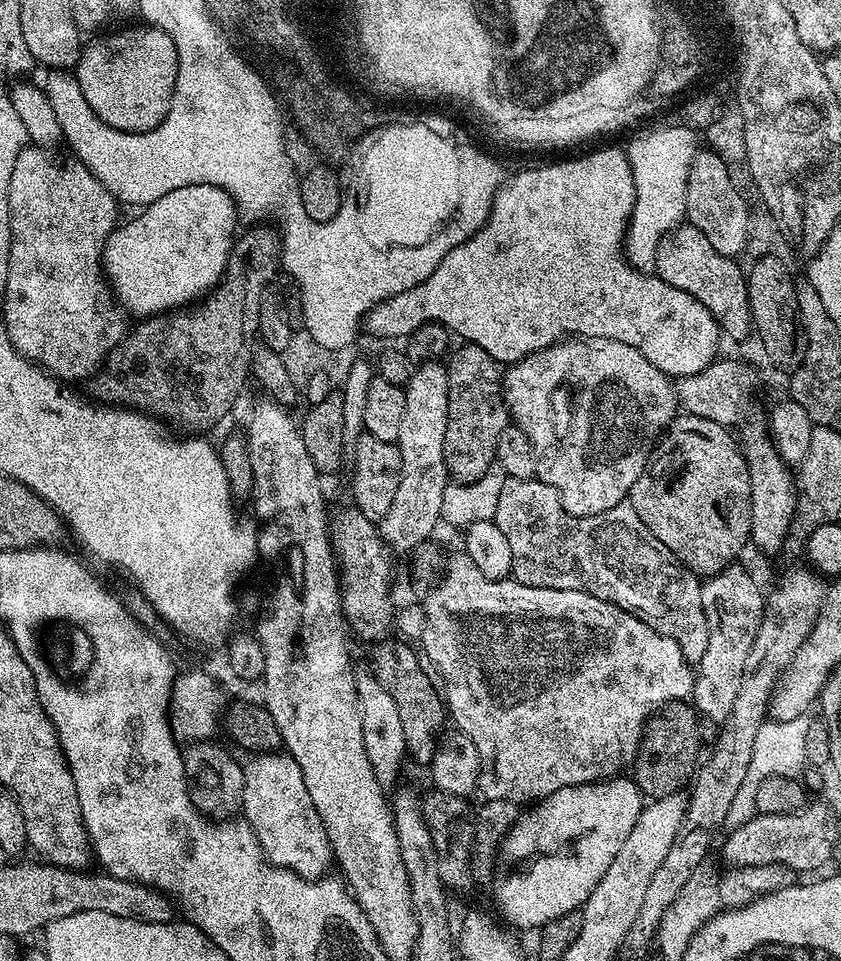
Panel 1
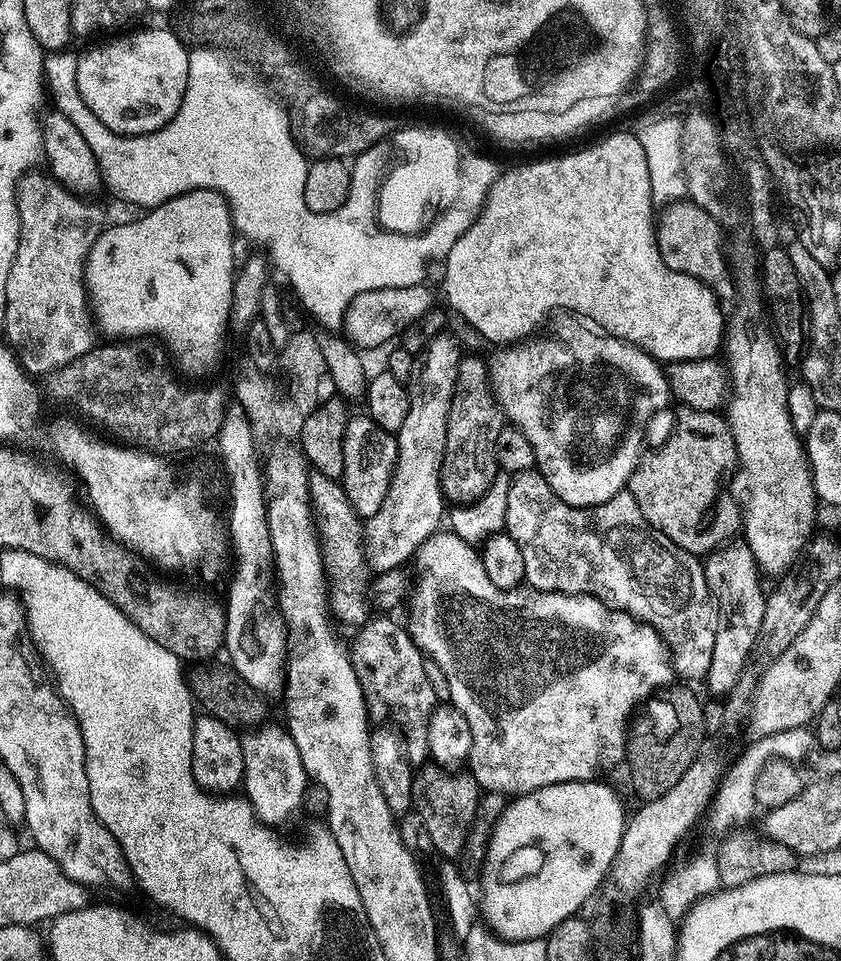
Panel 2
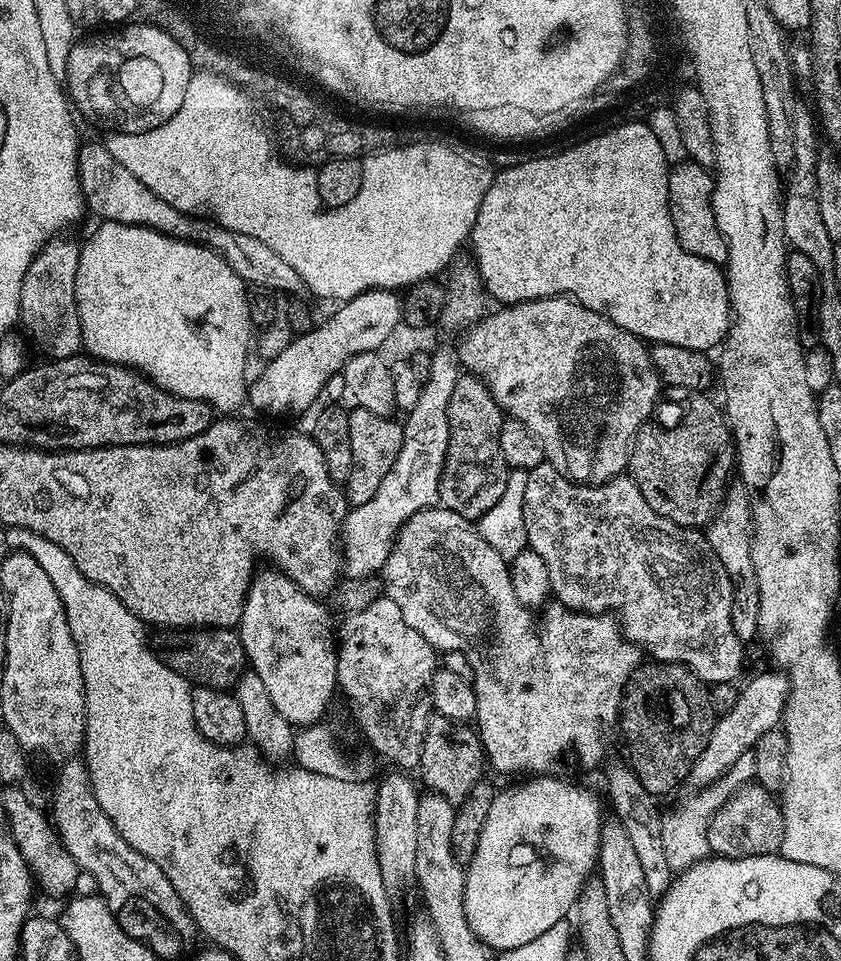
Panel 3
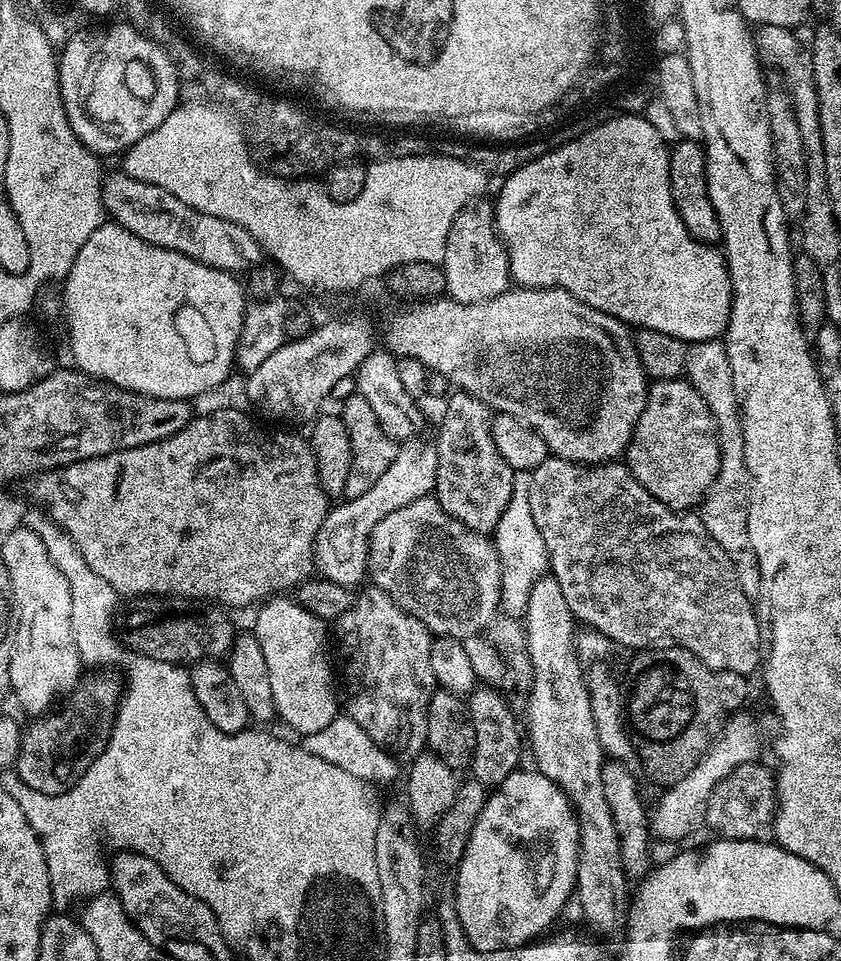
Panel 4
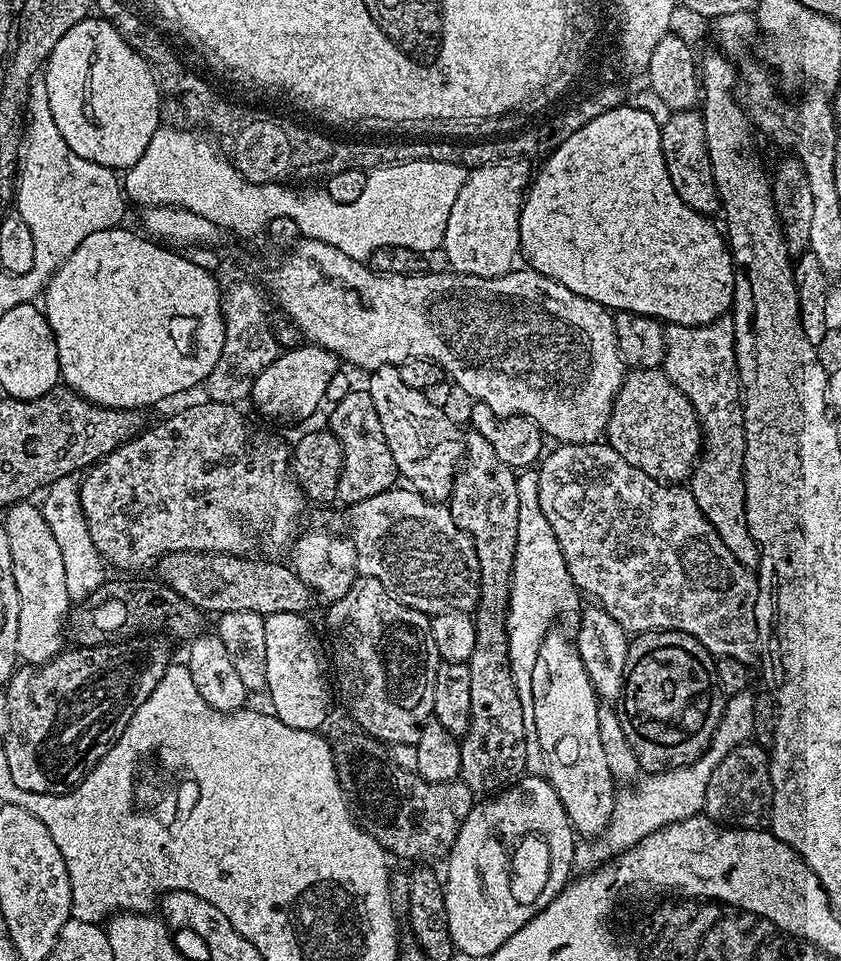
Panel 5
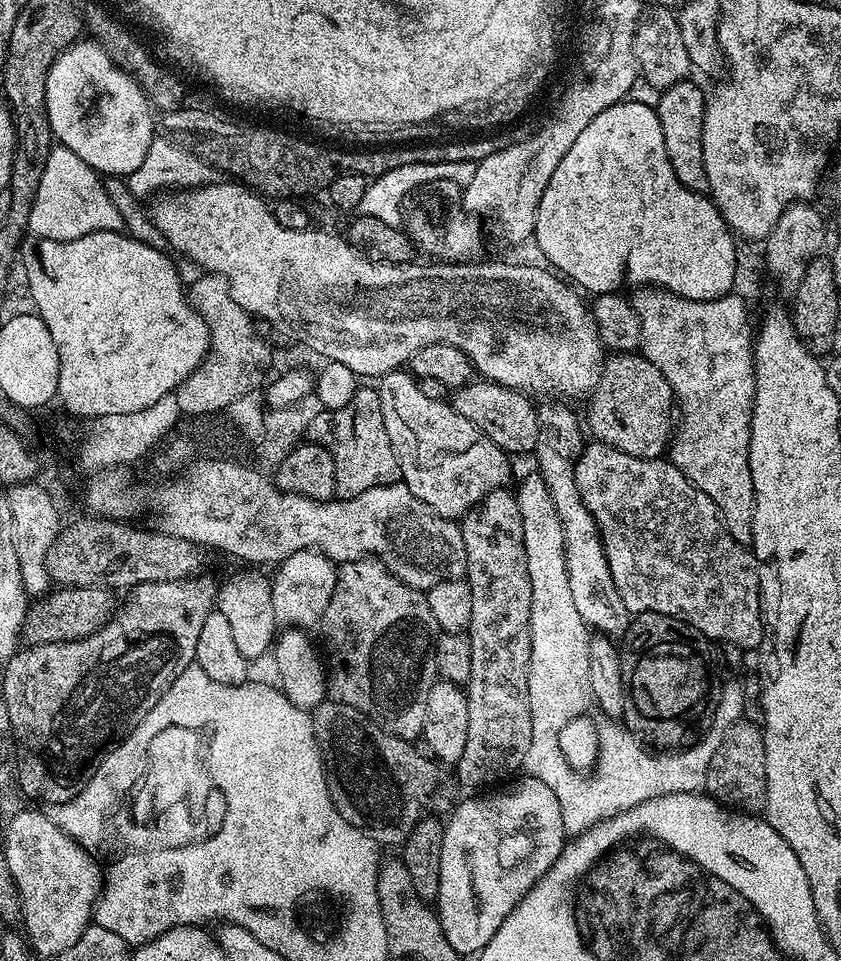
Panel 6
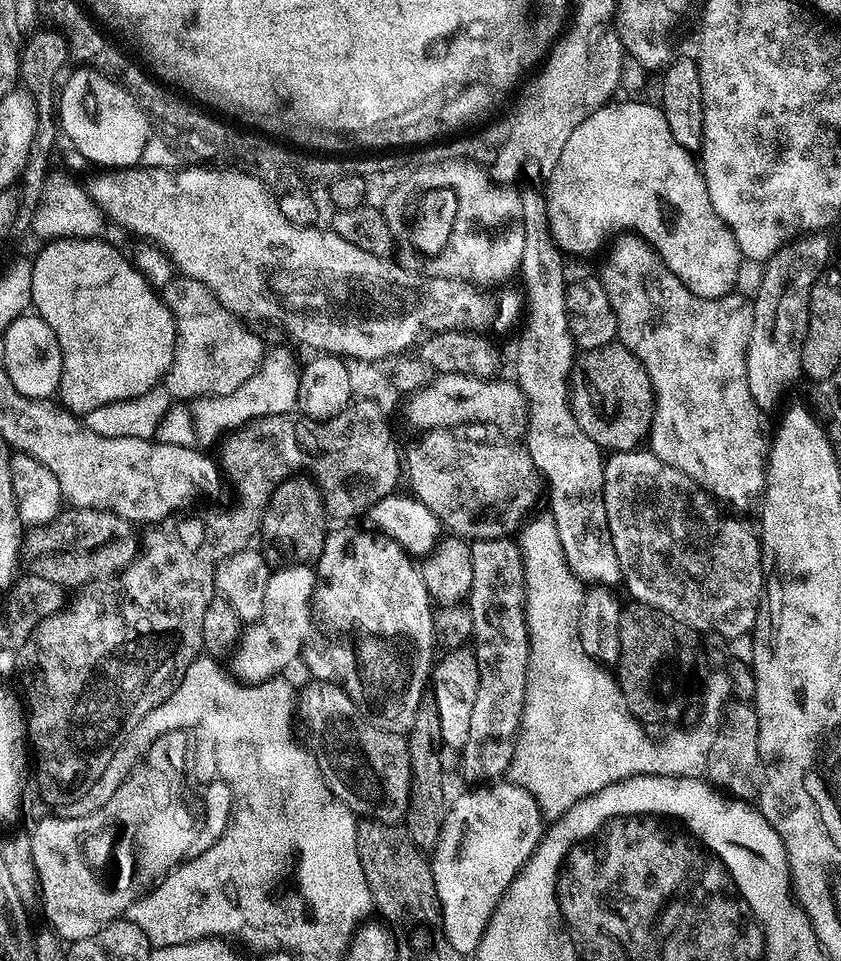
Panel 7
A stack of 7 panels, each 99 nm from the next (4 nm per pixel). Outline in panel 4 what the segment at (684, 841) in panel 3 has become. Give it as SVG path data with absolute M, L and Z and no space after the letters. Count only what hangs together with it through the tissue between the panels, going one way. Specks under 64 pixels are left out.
M747 711L731 713L723 725L716 741L708 748L708 753L690 770L690 774L682 777L677 784L663 789L664 797L656 804L656 809L650 812L650 828L664 840L684 840L696 827L701 827L704 811L708 805L710 794L722 778L726 778L738 766L751 764L762 749L760 730L755 719L747 716Z

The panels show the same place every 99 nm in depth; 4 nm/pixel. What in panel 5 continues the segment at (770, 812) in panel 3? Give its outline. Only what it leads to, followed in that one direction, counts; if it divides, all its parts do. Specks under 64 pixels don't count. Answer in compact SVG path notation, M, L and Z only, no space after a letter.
M755 742L739 744L714 766L710 782L706 782L703 815L729 828L760 828L772 806L769 749Z

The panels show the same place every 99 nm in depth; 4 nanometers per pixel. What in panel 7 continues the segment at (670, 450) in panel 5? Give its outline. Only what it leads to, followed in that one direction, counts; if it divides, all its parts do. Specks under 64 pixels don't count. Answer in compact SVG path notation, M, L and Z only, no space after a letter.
M613 342L604 348L595 348L575 361L570 377L572 413L586 438L590 438L602 450L635 452L649 439L652 415L656 409L656 395L650 382L650 374L626 350L623 344Z

